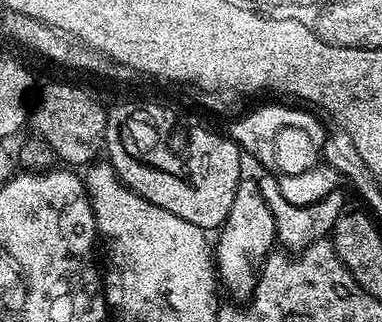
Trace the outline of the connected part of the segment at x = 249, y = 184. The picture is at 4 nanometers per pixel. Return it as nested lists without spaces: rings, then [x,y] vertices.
[[[248,177],[241,178],[238,189],[235,190],[230,213],[217,235],[213,250],[217,278],[223,290],[225,287],[235,298],[235,302],[246,303],[252,298],[260,270],[273,252],[273,245],[276,245],[278,239],[271,204],[260,193],[260,187],[254,180]]]

